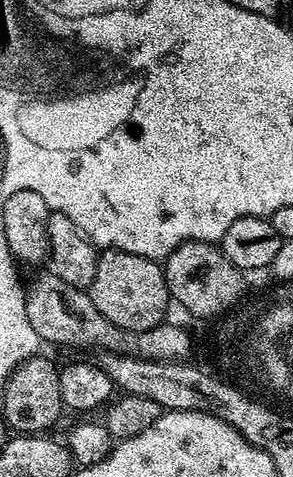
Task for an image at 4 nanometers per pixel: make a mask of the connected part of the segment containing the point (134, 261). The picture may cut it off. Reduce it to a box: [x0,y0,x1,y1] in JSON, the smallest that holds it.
[87,249,170,331]

